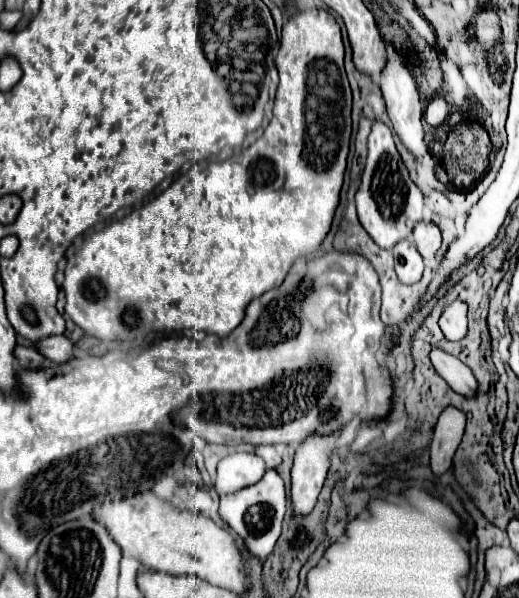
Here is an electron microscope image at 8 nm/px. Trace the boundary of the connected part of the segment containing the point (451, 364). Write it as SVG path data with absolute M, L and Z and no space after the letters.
M433 348L431 354L431 364L435 366L435 372L459 394L463 396L473 396L475 390L477 390L477 384L475 384L475 378L471 374L471 370L455 356L439 350L439 348Z

